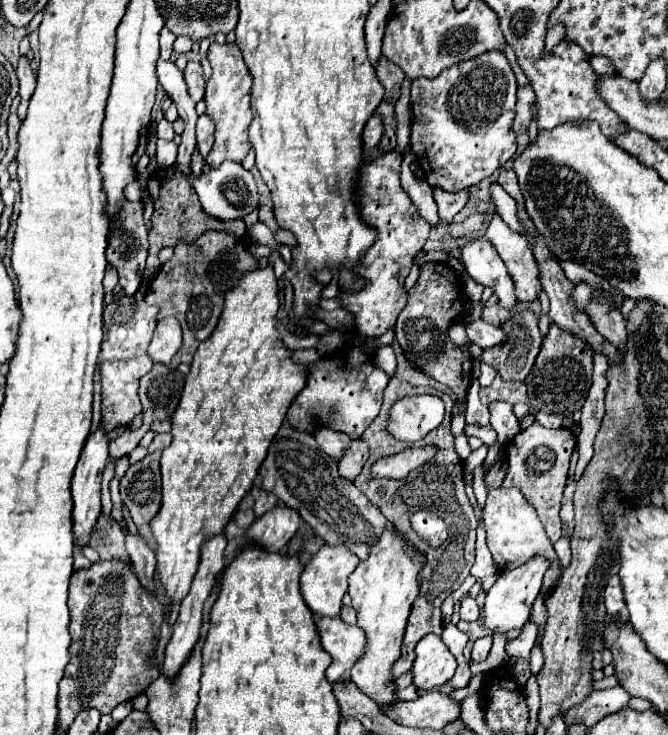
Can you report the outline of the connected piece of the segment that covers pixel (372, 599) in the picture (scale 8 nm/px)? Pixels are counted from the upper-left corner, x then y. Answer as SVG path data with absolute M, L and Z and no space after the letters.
M384 530L380 542L372 548L368 560L360 562L350 576L348 594L358 616L358 626L366 632L366 654L352 666L350 680L374 700L380 708L386 708L398 702L394 694L392 664L400 658L400 644L406 628L406 620L412 608L412 602L418 596L418 572L424 566L424 556L414 548L406 548L398 532Z

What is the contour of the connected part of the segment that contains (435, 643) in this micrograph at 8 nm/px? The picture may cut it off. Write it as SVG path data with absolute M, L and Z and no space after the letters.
M428 634L416 646L416 662L412 668L414 684L420 690L432 690L446 684L456 670L456 658L440 636Z

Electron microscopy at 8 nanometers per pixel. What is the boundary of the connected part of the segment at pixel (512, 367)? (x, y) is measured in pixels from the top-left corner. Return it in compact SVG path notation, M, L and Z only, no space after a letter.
M532 310L518 312L502 328L508 334L508 344L486 348L482 362L494 366L503 380L524 380L542 344L538 318Z

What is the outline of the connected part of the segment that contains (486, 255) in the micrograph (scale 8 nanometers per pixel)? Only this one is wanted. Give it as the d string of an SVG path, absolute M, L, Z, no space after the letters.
M474 240L462 248L466 272L482 286L492 288L498 304L512 310L518 300L514 294L514 282L506 270L506 264L488 240Z

